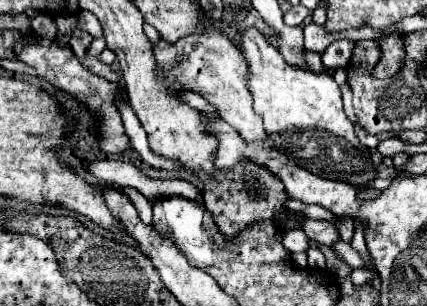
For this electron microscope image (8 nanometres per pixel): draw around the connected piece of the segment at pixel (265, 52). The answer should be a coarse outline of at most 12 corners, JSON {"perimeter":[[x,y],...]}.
{"perimeter":[[254,27],[238,51],[268,141],[310,173],[376,177],[330,73]]}

